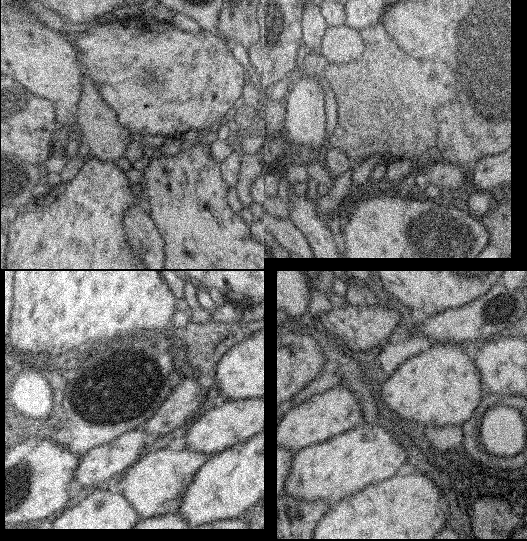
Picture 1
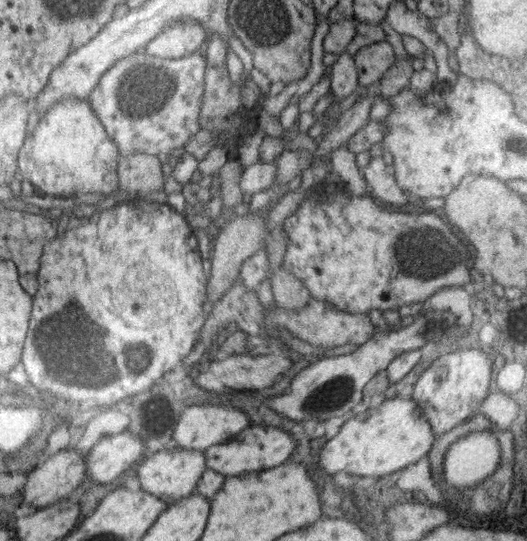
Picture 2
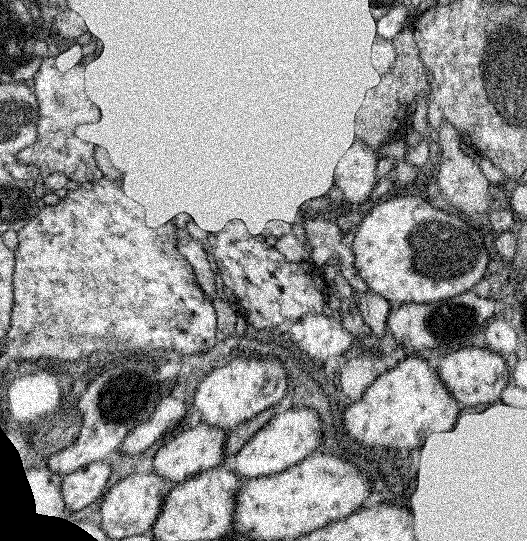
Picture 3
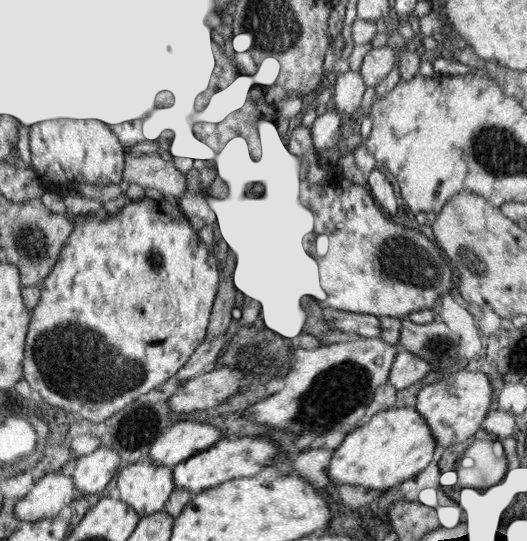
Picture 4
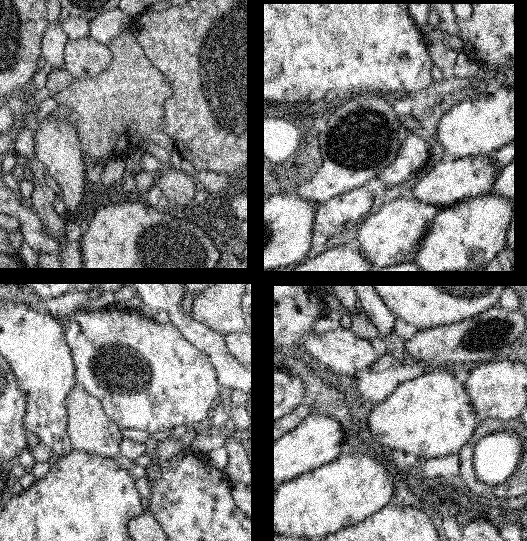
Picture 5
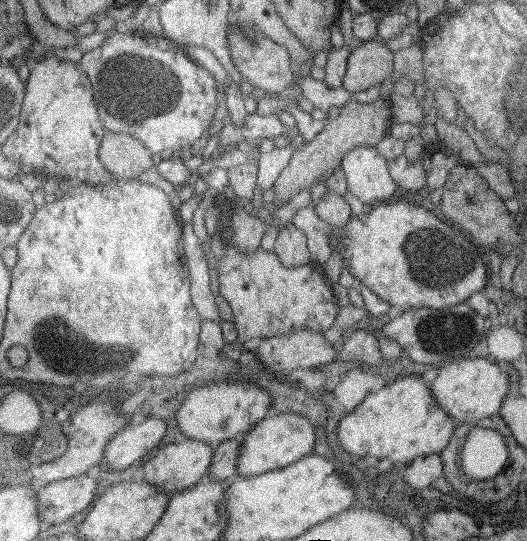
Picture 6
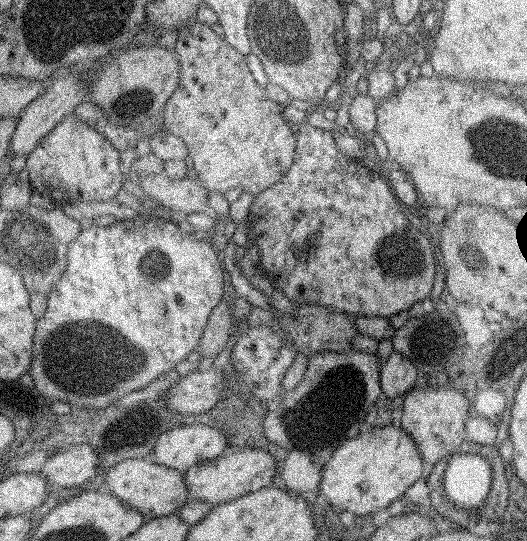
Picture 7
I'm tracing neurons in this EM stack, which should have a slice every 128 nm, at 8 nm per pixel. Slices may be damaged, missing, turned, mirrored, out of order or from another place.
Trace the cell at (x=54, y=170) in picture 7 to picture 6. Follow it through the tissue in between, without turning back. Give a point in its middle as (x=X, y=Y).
(x=60, y=134)

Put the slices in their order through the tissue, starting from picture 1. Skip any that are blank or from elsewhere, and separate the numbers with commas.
1, 5, 3, 6, 2, 4, 7

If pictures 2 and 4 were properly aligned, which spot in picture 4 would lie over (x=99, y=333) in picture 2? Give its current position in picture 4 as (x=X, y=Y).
(x=93, y=345)

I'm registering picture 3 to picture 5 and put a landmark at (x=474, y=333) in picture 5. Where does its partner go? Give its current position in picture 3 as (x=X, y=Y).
(x=457, y=312)

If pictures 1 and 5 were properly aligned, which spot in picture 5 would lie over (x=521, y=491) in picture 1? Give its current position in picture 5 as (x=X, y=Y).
(x=515, y=513)

